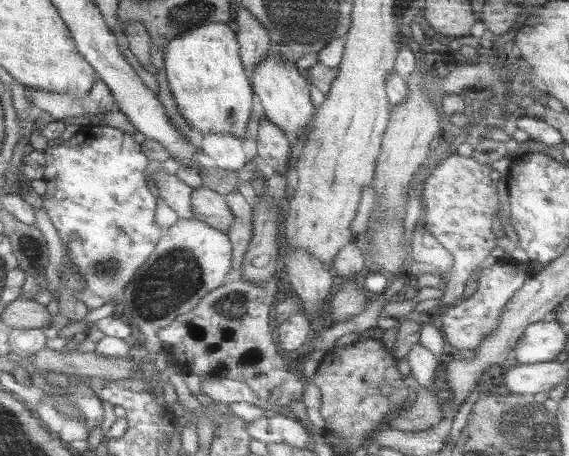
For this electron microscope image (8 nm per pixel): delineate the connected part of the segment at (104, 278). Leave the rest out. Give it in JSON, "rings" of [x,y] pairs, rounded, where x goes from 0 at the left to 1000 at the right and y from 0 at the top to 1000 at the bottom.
{"rings":[[[181,272],[156,276],[149,281],[146,298],[135,294],[128,307],[111,311],[107,320],[83,325],[79,342],[83,386],[76,395],[83,399],[83,421],[76,456],[86,465],[90,487],[111,522],[111,535],[121,544],[121,575],[149,605],[156,645],[174,649],[185,662],[206,658],[202,649],[216,649],[223,623],[237,614],[286,522],[286,509],[272,487],[279,430],[269,430],[255,386],[255,368],[265,360],[265,346],[255,338],[248,316],[237,311],[237,303]]]}

